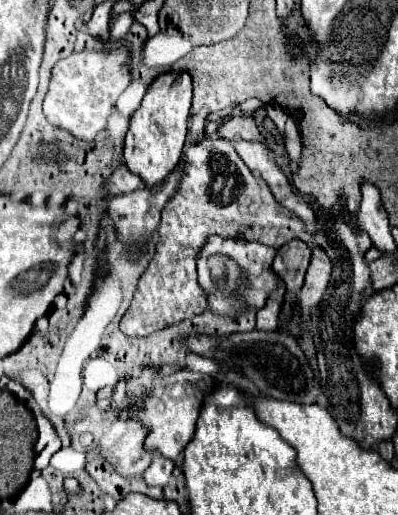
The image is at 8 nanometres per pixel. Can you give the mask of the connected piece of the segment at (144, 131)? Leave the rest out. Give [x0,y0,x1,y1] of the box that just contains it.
[123,73,191,189]

